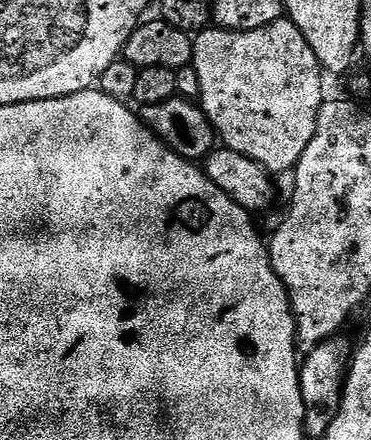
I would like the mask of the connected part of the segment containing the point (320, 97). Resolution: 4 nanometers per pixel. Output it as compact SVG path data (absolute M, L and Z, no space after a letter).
M285 17L253 31L201 30L194 39L191 66L198 73L198 106L212 122L219 142L234 153L242 153L242 157L248 157L269 173L291 172L306 145L310 145L310 137L314 137L318 109L326 98L325 72L318 57L314 57L314 49L306 45L306 37L298 33L291 19Z

